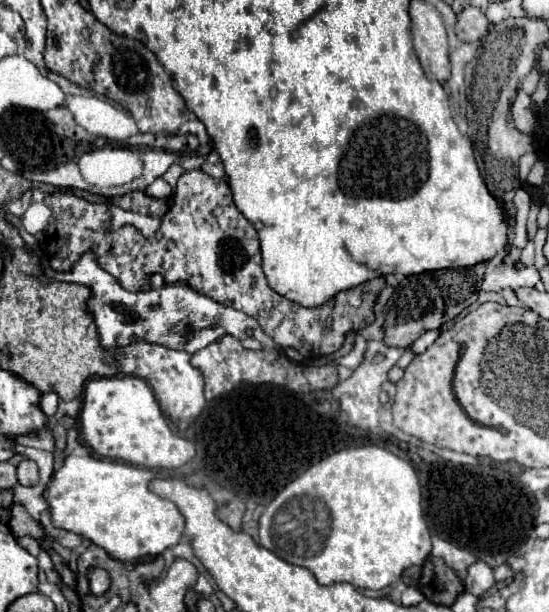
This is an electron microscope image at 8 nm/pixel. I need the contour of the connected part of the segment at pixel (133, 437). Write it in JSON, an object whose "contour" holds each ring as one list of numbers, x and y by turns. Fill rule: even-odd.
{"contour":[[93,378,83,392,83,408,79,412,79,432,94,455,123,460,143,468,175,470,195,456,195,444,175,434,167,424,153,390,143,378]]}

